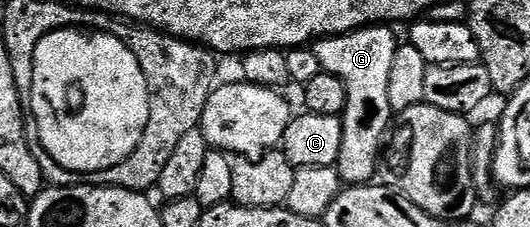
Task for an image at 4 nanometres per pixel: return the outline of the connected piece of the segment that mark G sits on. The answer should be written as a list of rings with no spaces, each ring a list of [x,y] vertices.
[[[392,27],[357,28],[341,36],[320,37],[311,44],[322,69],[335,74],[335,78],[347,86],[347,106],[340,115],[343,122],[343,146],[339,146],[339,158],[335,165],[345,186],[367,184],[376,177],[373,175],[377,172],[377,164],[379,168],[383,145],[395,120],[387,89],[391,79],[391,61],[395,59],[399,39],[389,28]]]

